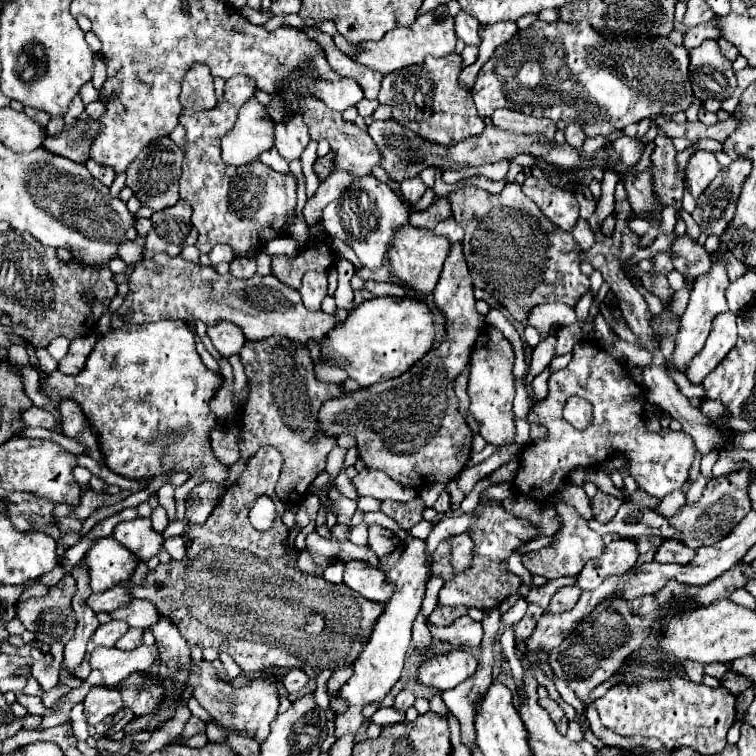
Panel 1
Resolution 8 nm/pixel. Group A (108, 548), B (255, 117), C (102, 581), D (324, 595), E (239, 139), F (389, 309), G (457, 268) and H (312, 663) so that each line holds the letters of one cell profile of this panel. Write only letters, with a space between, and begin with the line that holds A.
A C
B E
D H
F
G

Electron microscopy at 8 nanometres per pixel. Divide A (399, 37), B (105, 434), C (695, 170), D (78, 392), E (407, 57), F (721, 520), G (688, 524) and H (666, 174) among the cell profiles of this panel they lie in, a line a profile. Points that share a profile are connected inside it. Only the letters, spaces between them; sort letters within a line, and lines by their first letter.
A E
B D
C
F G
H

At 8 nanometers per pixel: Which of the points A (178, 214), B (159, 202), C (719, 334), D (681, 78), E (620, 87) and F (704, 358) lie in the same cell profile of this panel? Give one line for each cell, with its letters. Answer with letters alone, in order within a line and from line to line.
A
B
C F
D E

